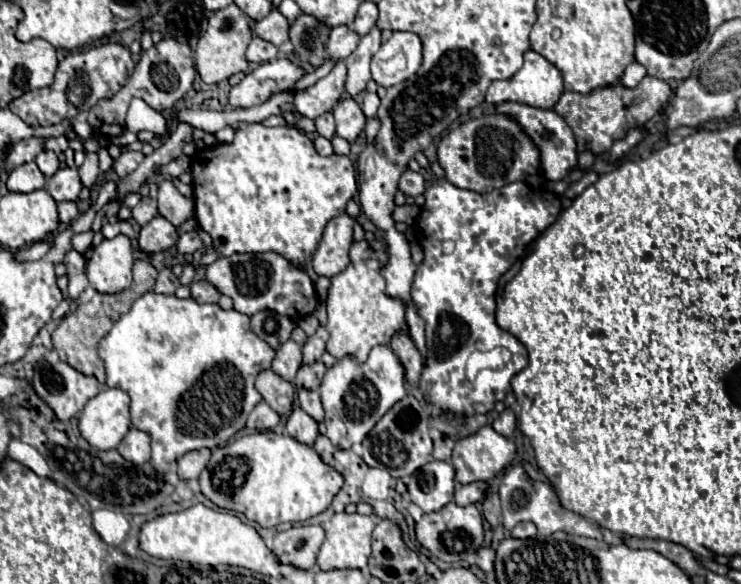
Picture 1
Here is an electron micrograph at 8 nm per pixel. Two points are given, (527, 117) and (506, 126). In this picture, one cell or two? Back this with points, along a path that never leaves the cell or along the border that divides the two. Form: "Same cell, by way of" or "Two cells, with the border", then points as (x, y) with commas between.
Two cells, with the border (496, 111), (516, 119), (520, 123), (521, 128), (524, 128), (524, 131), (530, 136), (533, 144), (536, 144), (540, 152), (540, 173)

